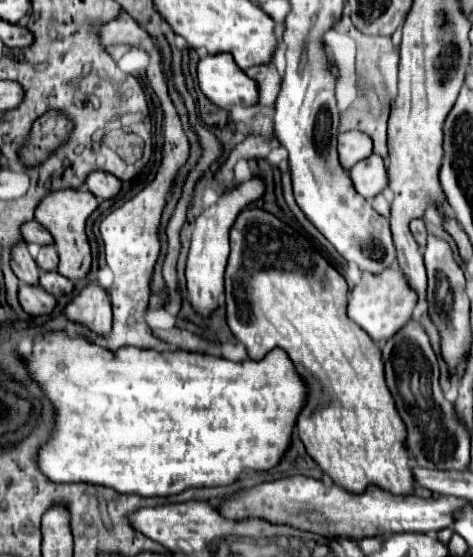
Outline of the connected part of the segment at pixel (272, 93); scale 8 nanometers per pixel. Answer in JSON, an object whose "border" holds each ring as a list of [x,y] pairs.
{"border":[[[275,64],[271,66],[253,66],[247,70],[247,76],[257,82],[257,106],[273,106],[277,100],[279,88],[281,88],[281,78],[275,70]]]}

